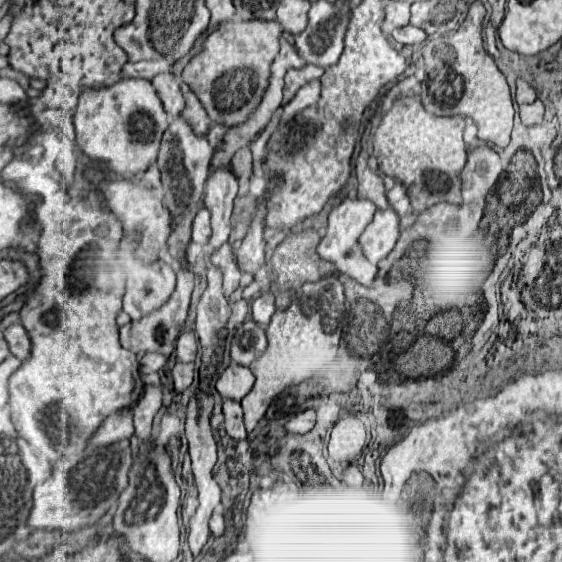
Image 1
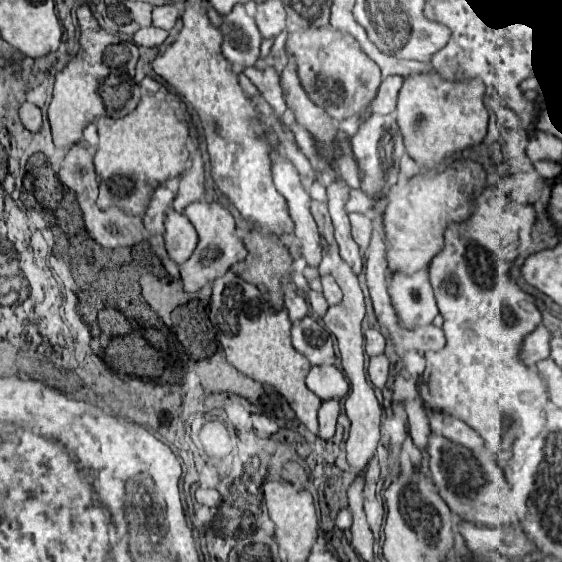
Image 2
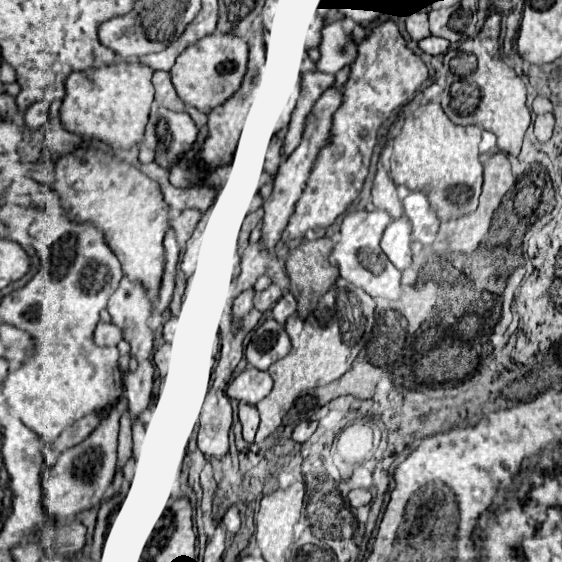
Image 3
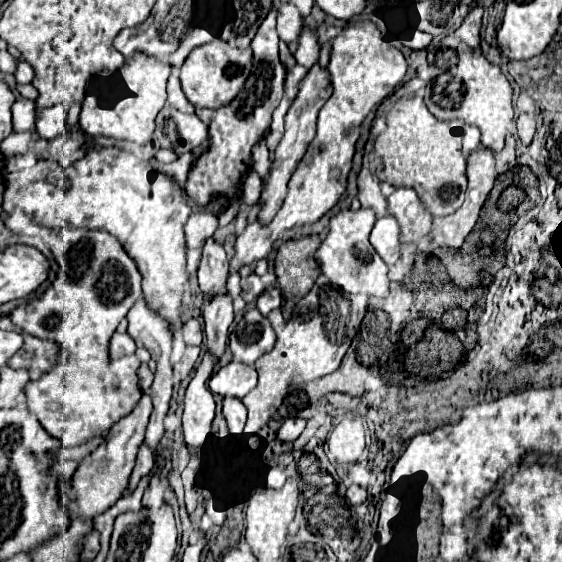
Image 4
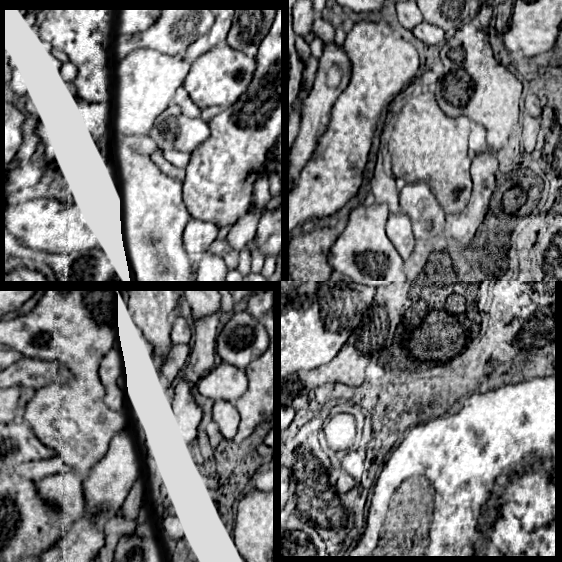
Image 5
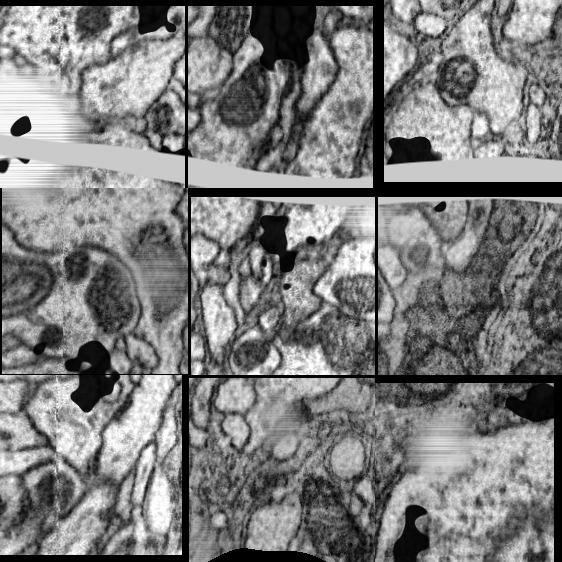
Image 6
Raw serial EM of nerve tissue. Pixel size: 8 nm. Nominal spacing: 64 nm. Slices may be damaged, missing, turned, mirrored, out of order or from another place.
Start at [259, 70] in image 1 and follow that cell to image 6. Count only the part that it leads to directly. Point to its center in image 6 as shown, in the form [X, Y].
[207, 65]

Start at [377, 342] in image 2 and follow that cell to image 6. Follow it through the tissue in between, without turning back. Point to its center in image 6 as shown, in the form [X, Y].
[195, 347]

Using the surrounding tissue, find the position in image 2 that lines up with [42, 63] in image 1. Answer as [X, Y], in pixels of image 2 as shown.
[519, 63]

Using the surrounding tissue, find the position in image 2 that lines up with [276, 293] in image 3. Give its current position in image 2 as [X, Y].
[301, 288]

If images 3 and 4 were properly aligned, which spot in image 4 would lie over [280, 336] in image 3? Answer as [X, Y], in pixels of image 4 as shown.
[264, 330]

